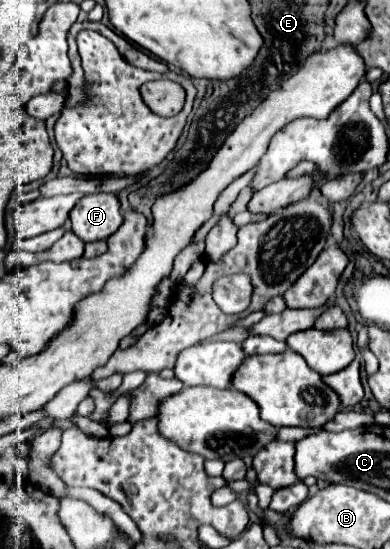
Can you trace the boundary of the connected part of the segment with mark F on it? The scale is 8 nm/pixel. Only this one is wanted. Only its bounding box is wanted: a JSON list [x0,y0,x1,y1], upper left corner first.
[70,194,122,242]

